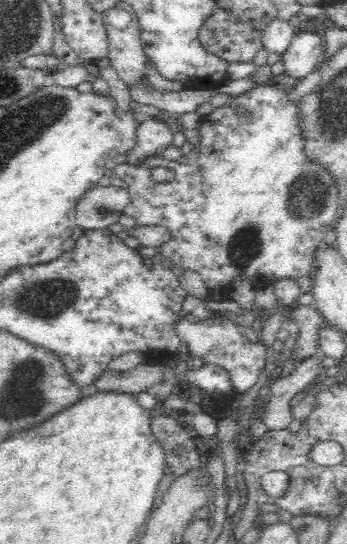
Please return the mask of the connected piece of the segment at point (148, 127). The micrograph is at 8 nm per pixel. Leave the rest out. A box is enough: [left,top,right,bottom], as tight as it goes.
[124,118,173,165]

